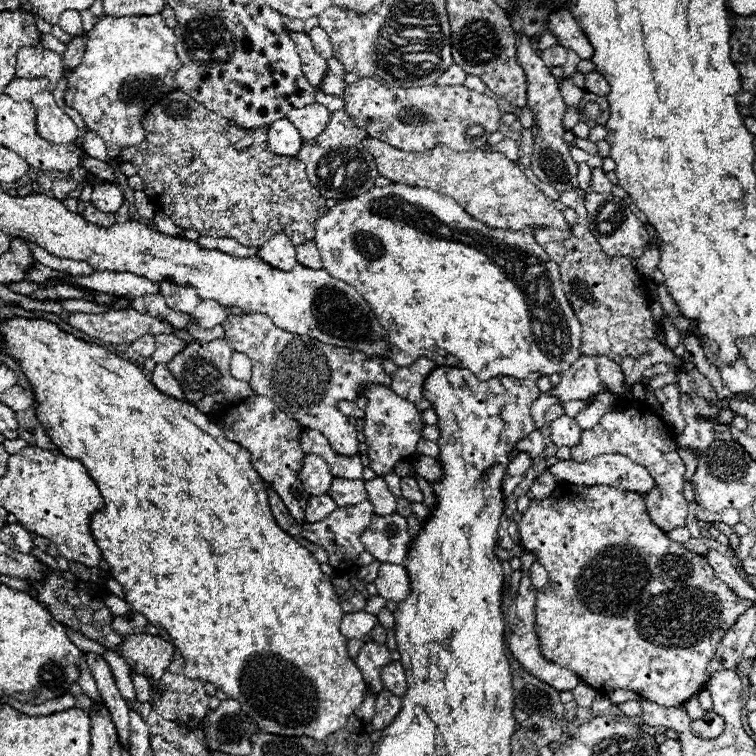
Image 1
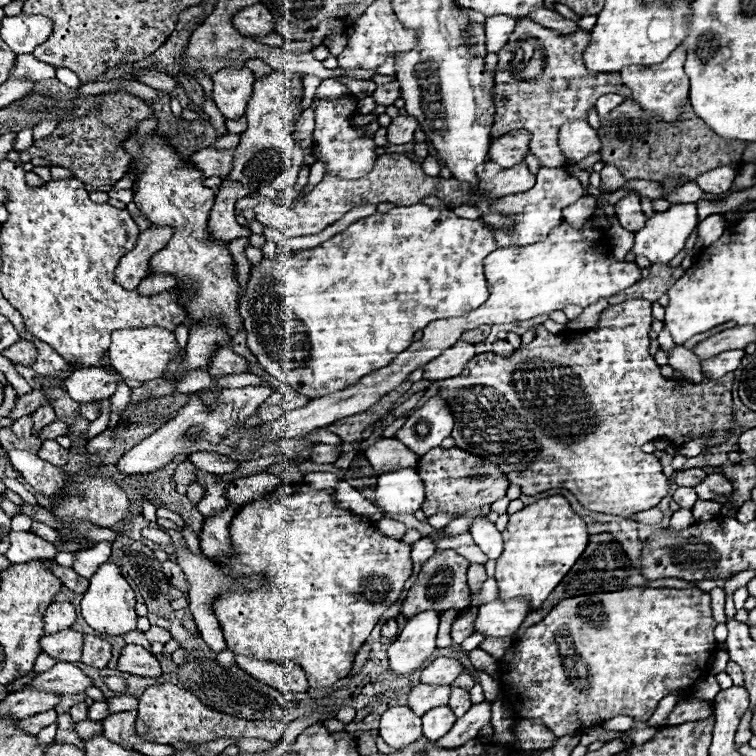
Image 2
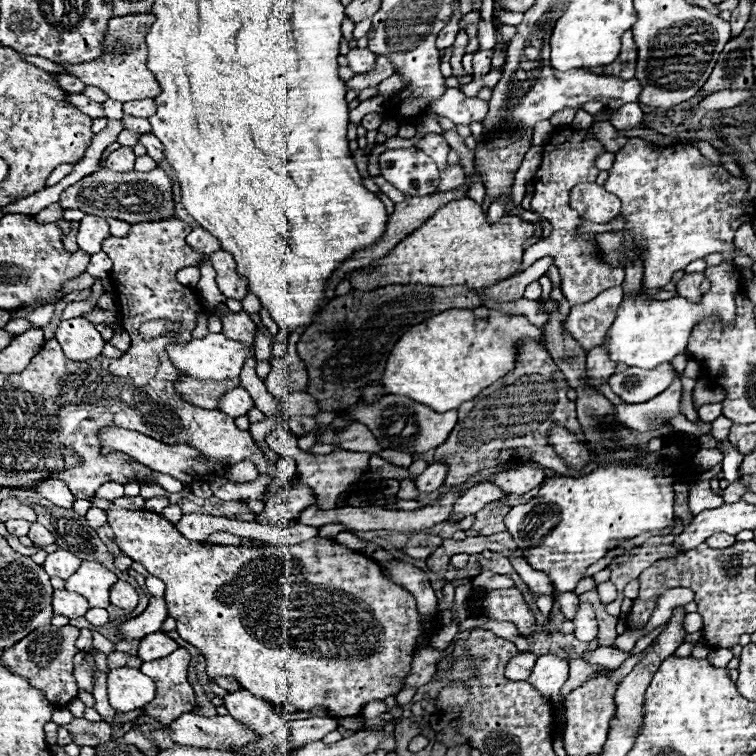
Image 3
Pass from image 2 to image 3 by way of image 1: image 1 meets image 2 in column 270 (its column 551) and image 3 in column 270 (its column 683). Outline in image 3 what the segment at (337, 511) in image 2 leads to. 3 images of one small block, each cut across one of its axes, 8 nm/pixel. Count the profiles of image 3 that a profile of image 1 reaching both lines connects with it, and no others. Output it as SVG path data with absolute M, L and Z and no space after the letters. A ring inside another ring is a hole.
M112 506L108 512L108 522L114 530L114 540L120 548L122 554L126 554L128 558L132 558L134 562L140 562L148 568L150 574L158 576L164 584L166 584L166 606L168 606L168 614L172 618L178 620L178 634L194 644L202 656L206 658L206 674L210 678L216 676L228 676L234 678L244 690L252 692L256 698L268 702L268 704L292 704L296 706L296 710L312 710L316 706L324 706L326 712L334 718L344 718L344 716L356 716L358 712L364 710L364 706L372 700L386 700L388 696L396 696L402 690L402 682L408 674L410 662L412 662L412 650L416 646L416 638L422 636L422 620L416 612L416 600L414 596L402 588L400 584L394 584L382 570L380 564L374 562L372 558L352 552L350 548L344 548L340 544L334 544L328 538L322 536L314 536L302 544L292 544L292 546L220 546L220 544L208 544L208 542L192 542L186 540L172 522L168 522L166 518L162 518L160 514L154 512L146 512L146 510L124 510L118 506ZM284 584L290 584L292 590L282 590L286 588ZM304 586L304 590L302 590ZM316 586L318 592L310 592L310 588ZM220 588L220 598L216 596ZM294 588L300 588L298 592L294 592ZM320 590L326 592L320 592ZM304 624L304 626L302 626Z

